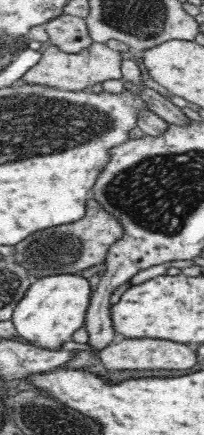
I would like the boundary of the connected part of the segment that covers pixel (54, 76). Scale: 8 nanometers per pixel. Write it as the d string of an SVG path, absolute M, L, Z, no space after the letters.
M92 42L86 49L78 53L66 53L55 45L50 45L42 53L42 57L31 67L16 83L30 83L50 85L52 88L59 88L68 91L83 91L94 83L102 83L110 79L122 78L122 53L110 49L107 44Z

